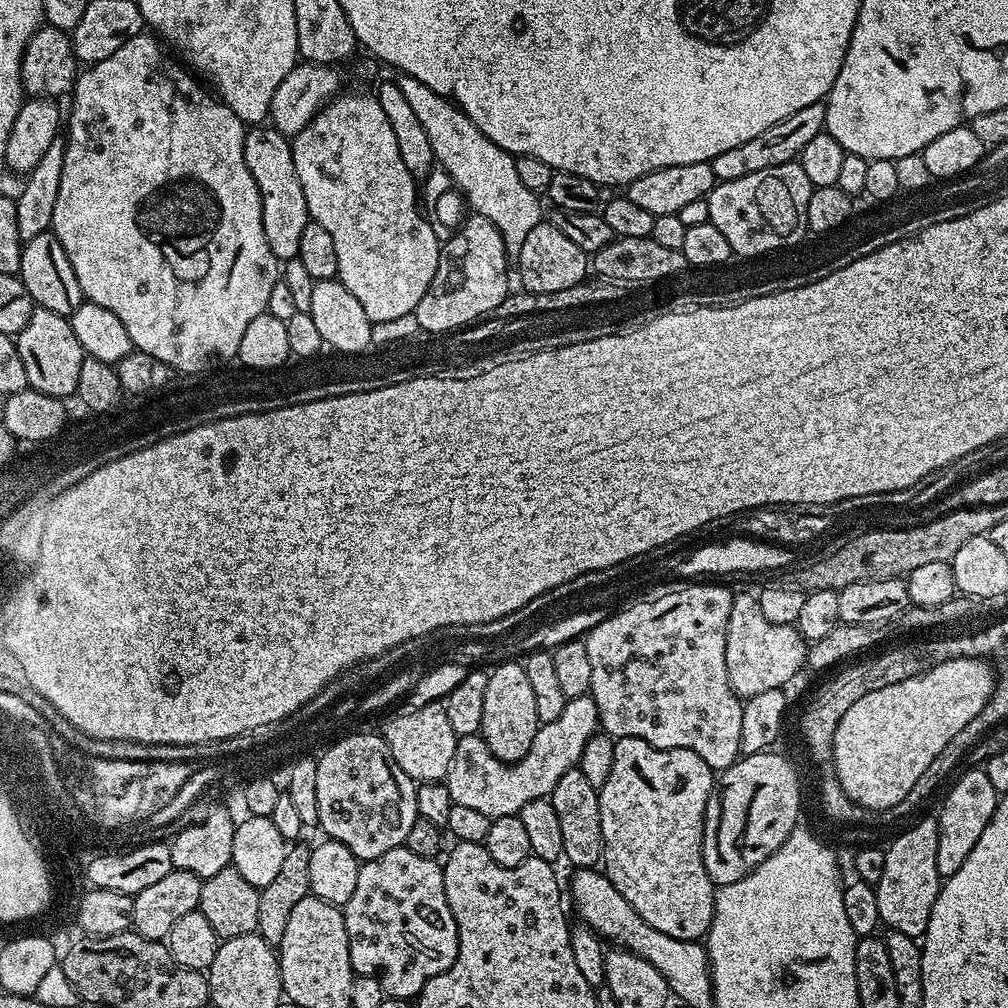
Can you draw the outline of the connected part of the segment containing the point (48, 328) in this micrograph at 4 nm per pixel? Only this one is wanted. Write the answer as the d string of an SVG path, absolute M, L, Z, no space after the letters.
M37 307L32 313L30 322L15 337L16 349L26 366L28 387L47 396L71 397L78 386L78 370L82 370L84 351L74 338L72 321L67 316L59 316L50 310Z

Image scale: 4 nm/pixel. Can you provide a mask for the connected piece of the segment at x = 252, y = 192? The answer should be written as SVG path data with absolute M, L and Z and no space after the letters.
M148 34L130 38L130 42L114 50L110 58L85 67L77 75L70 93L72 113L69 116L67 113L66 116L62 186L58 186L58 202L54 202L54 218L50 230L58 238L58 242L62 242L62 250L66 250L70 266L74 266L74 274L85 301L102 306L110 310L110 314L116 315L118 322L126 326L126 334L130 334L130 342L135 351L154 354L158 362L166 362L177 373L204 374L223 365L220 364L223 360L237 359L236 351L238 346L242 346L242 334L246 334L246 326L250 326L254 318L268 311L270 292L281 279L282 264L270 250L266 234L262 230L260 191L244 157L244 121L236 117L234 110L230 110L230 106L213 95L187 67L179 63L176 65L155 42L157 43Z

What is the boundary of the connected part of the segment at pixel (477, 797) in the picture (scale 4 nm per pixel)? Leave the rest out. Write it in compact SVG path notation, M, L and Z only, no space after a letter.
M586 695L568 701L554 722L541 724L536 729L536 737L528 753L513 764L502 763L486 746L483 736L459 737L446 777L452 803L478 810L493 820L515 816L520 813L522 806L526 806L526 802L551 797L554 786L558 786L558 778L562 778L566 770L579 765L586 742L590 742L597 731L596 703L592 701L591 695Z

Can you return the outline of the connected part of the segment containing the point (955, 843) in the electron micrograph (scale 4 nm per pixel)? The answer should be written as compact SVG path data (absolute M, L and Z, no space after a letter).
M977 766L960 776L960 781L948 792L944 805L940 808L938 823L940 825L940 841L938 842L938 870L941 877L947 878L960 869L964 858L974 850L978 838L982 838L982 830L992 820L996 809L998 793L990 786L990 778L983 767Z

